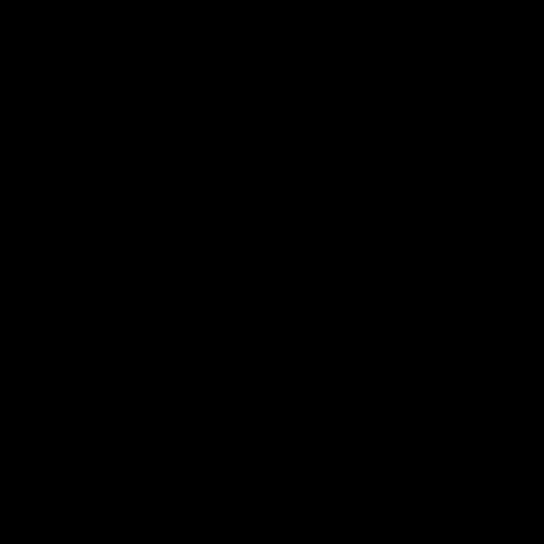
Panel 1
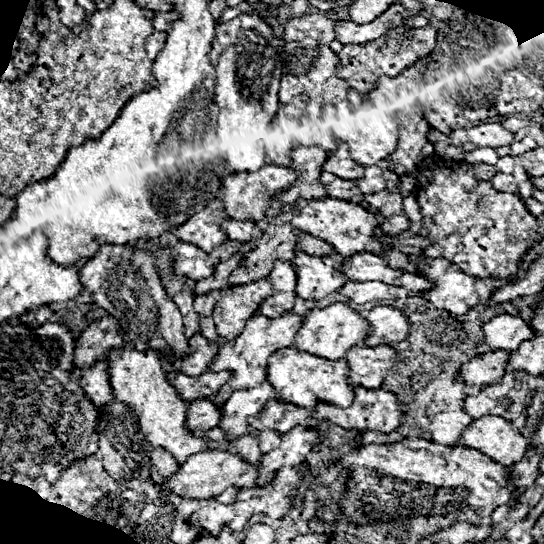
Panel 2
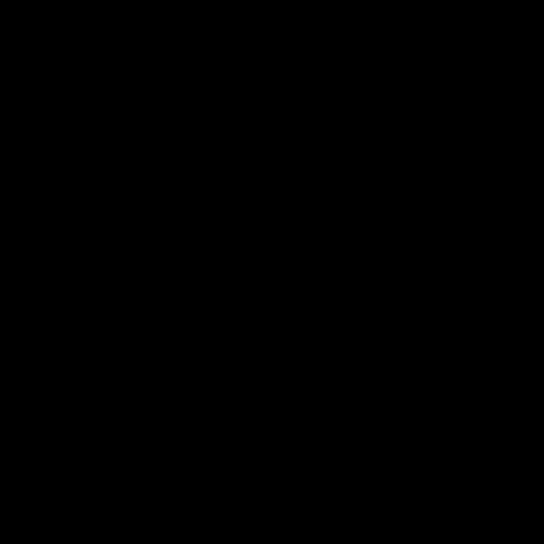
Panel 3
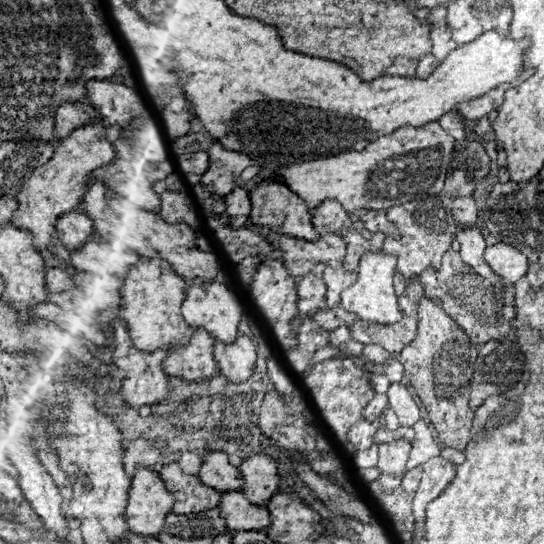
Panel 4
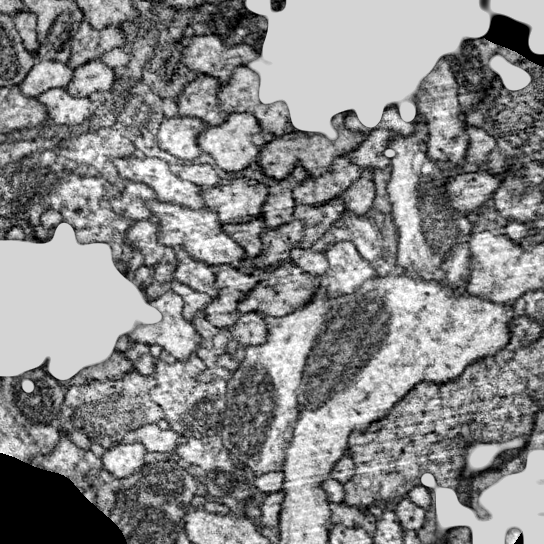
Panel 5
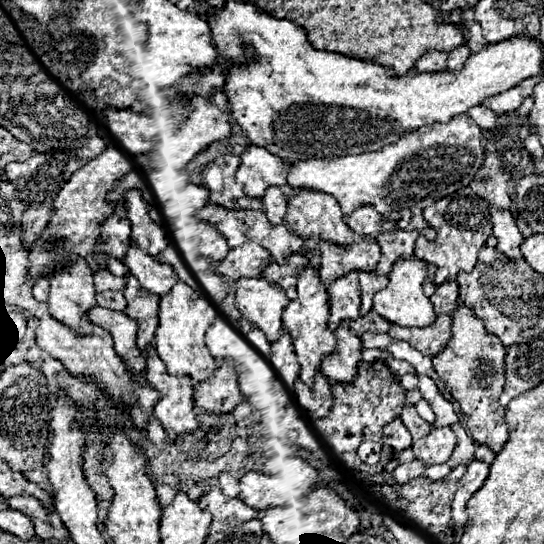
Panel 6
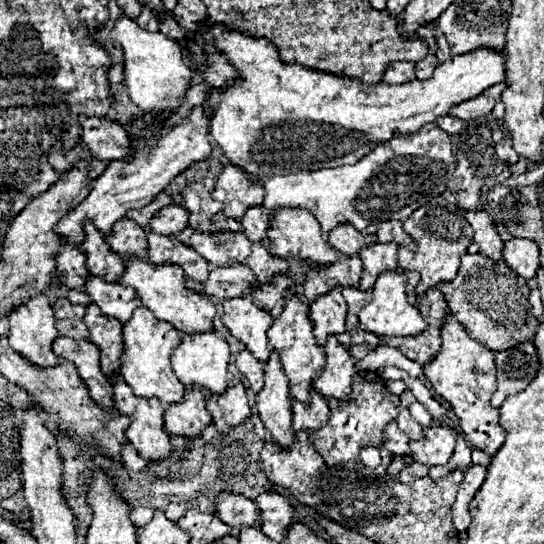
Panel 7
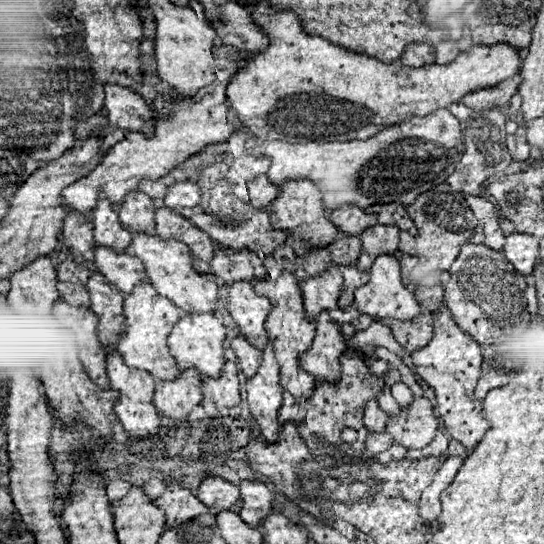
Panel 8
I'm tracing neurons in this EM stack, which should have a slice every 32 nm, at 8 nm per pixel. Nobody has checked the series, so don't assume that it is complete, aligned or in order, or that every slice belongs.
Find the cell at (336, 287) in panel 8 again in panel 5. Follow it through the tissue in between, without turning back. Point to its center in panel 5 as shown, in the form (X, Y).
(197, 276)

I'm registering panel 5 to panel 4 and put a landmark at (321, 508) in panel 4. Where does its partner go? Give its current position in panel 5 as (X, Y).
(13, 137)

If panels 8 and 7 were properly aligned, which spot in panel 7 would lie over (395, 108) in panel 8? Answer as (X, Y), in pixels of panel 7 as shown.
(381, 128)

